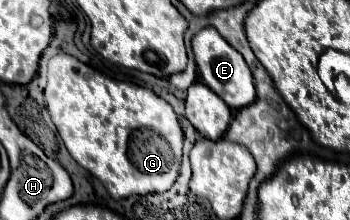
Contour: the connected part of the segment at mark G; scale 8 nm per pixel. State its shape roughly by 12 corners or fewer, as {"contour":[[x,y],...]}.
{"contour":[[67,53],[43,95],[113,199],[175,183],[183,131],[151,89]]}

